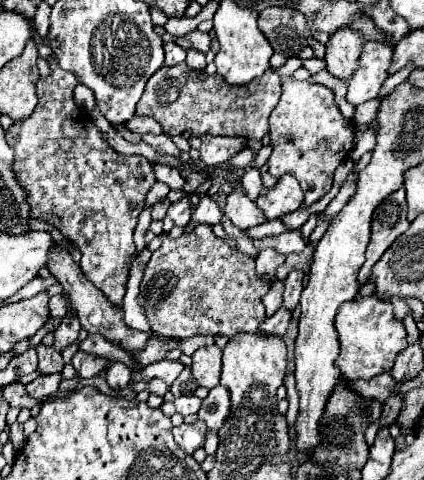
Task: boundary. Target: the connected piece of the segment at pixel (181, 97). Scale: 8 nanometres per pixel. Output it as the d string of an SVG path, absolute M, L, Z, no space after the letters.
M187 63L173 67L163 65L153 77L149 77L149 85L137 103L137 115L155 117L171 137L189 131L191 137L211 133L259 141L269 131L267 119L279 97L281 79L273 69L267 69L263 77L257 77L247 85L229 85L219 75L205 75L205 71L187 67Z

